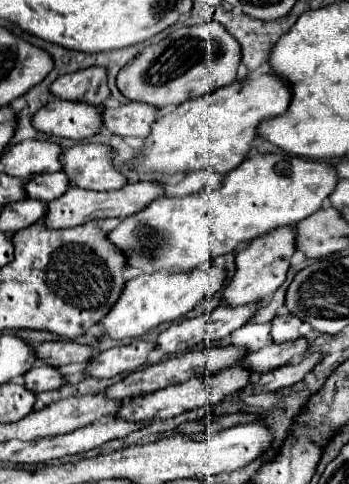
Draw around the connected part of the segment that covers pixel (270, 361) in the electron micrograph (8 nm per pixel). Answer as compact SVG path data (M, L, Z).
M299 337L297 341L289 341L289 343L279 343L279 345L269 343L259 351L251 351L243 359L243 367L247 367L257 375L267 373L271 369L287 365L297 355L307 355L307 349L309 349L309 341L305 337Z

